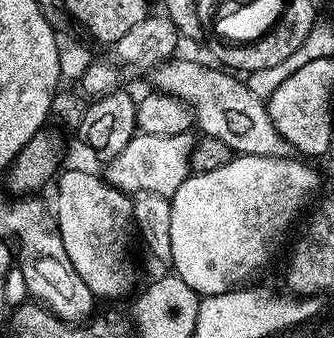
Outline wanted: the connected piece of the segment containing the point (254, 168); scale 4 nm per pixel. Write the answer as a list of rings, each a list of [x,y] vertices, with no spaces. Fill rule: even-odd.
[[[250,154],[246,156],[234,155],[231,156],[228,163],[224,163],[224,167],[216,167],[216,171],[194,173],[187,177],[184,184],[176,191],[176,195],[170,198],[170,206],[172,207],[172,247],[170,248],[169,260],[171,262],[174,261],[173,272],[176,276],[184,279],[184,283],[188,283],[188,287],[192,287],[202,297],[220,295],[221,293],[227,293],[233,289],[245,286],[249,282],[246,281],[249,277],[256,276],[258,269],[264,268],[277,255],[278,248],[281,247],[282,240],[285,239],[286,232],[290,229],[290,224],[297,219],[298,212],[306,205],[306,200],[317,191],[318,173],[310,165],[313,164],[307,163],[302,159],[295,159],[293,156],[272,158],[257,157]]]

